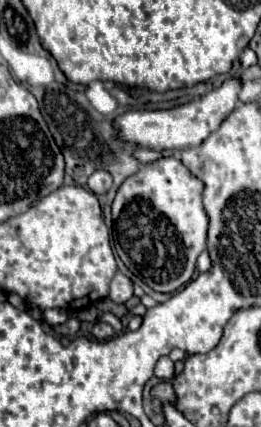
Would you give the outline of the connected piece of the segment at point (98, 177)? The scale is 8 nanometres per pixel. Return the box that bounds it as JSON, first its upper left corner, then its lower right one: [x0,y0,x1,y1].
[88,171,112,195]

